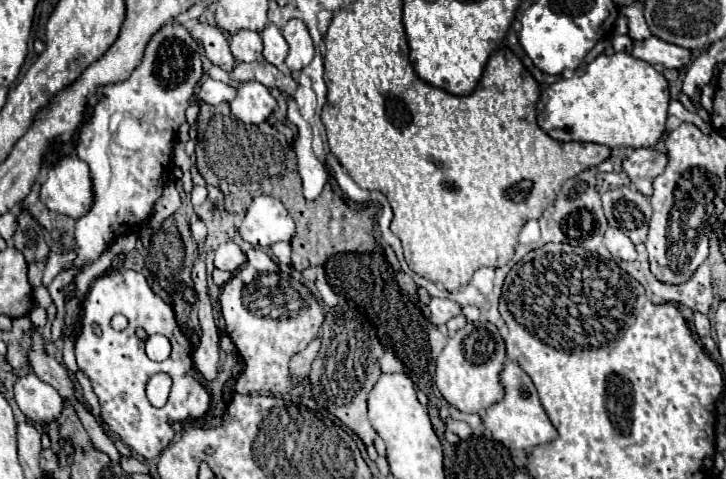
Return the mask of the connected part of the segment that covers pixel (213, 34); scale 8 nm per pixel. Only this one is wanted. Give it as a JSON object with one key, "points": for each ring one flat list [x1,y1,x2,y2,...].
{"points":[[194,23,190,27,190,33,192,37,196,37,196,41,200,41,204,55,210,59,212,65,218,65,224,71,234,69,234,57,230,53,228,39,220,27,214,27,208,23]]}

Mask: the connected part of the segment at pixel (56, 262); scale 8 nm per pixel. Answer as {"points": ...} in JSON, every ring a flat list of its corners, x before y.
{"points":[[50,253,50,259,46,263,46,269,44,269,44,277,42,277,42,285,48,287,52,283,52,279,64,271,64,269,70,269,72,267,72,261,74,261,74,253,70,255,62,255,62,253]]}

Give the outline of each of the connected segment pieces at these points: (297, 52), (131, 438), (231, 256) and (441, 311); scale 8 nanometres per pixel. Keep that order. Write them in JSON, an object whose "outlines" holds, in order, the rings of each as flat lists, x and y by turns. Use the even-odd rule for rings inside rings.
{"outlines":[[[290,19,286,23,286,27,282,29,284,39,290,45,290,53,286,57,286,67,292,75,296,75,298,71,302,71,302,67,306,67,312,57,314,57,314,45,312,45,312,37,308,33,308,27,304,25,304,21,300,19]],[[108,271,94,281,84,301,82,331,76,339,76,359,78,367,92,379,94,393,100,399,100,413,108,427,138,455,154,459,166,449,176,431,174,423,186,419,200,419,210,407,210,393,206,387,192,375,192,349,184,333,180,331,172,307,158,297,146,277,136,271],[114,313,128,317,130,325,124,331,114,331,110,319],[160,333,166,335,172,343,172,353,166,361,150,361,144,343,146,337],[166,373,172,379,172,389,166,405,156,409,146,399,146,383,152,375]],[[228,241,228,243,222,243,218,249,216,249,216,257,214,257,214,265,216,269,224,269,224,271,236,271,242,263,244,263,244,251,234,243,234,241]],[[432,297,432,301,428,303,428,307,430,307,430,311,432,311,430,321,432,321,434,325,442,325,442,323,446,323,448,319,460,315,460,305,454,303,454,301,450,301,450,299]]]}

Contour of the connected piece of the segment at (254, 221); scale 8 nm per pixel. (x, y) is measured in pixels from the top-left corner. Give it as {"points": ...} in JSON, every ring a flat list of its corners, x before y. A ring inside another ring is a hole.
{"points":[[260,195,254,197,240,223,240,237,254,247,270,247,278,241,290,241,294,235,294,221,280,199]]}

